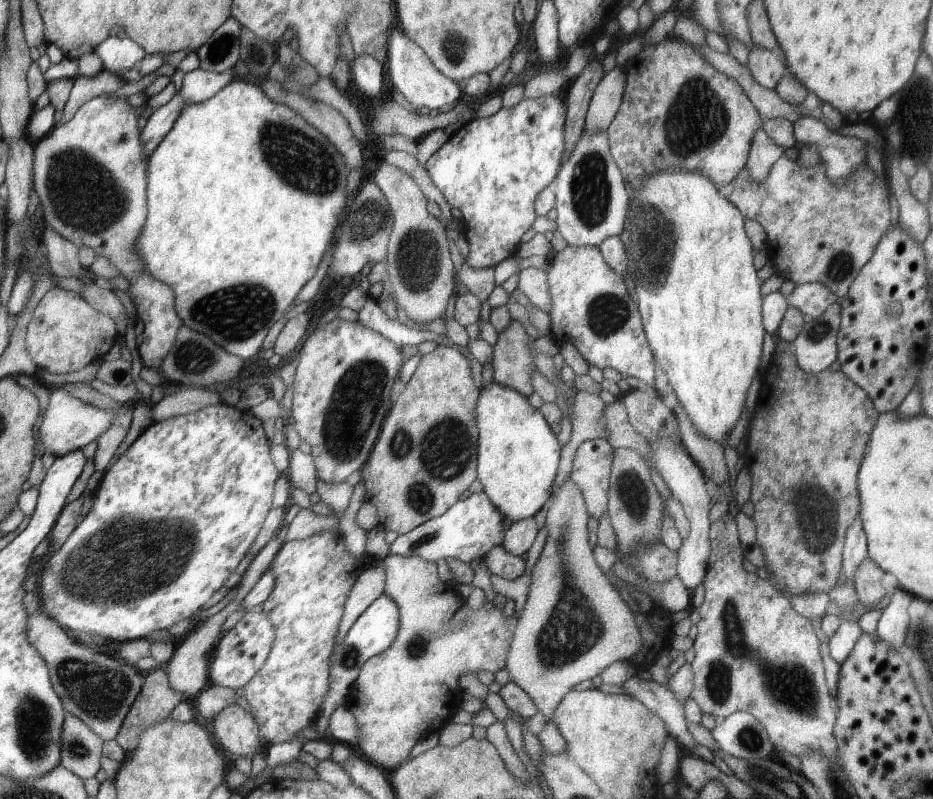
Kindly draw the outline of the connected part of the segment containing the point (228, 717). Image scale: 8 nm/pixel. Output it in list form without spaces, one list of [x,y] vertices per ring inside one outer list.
[[[238,703],[227,706],[216,716],[214,734],[220,746],[234,756],[253,756],[262,746],[258,722]]]

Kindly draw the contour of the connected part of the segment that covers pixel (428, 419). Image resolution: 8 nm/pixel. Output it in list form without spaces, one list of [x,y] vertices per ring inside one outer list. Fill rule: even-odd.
[[[438,345],[432,352],[421,356],[410,381],[389,410],[388,422],[384,421],[384,430],[380,430],[379,441],[368,457],[368,464],[361,470],[366,500],[376,506],[380,514],[379,524],[386,531],[406,534],[427,520],[444,514],[474,482],[476,452],[479,452],[475,408],[480,394],[472,378],[470,362],[460,348]]]

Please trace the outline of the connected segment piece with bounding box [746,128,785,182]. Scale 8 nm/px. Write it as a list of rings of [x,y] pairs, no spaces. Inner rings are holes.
[[[762,128],[756,130],[746,165],[746,170],[750,172],[750,180],[764,182],[768,178],[772,166],[784,155],[784,150],[784,148],[776,146],[776,142],[766,134],[766,130]]]

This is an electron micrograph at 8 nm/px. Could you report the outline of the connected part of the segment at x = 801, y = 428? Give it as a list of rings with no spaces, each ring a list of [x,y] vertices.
[[[791,350],[784,352],[775,352],[772,363],[766,370],[763,378],[762,392],[760,392],[760,404],[764,404],[768,416],[754,416],[750,424],[750,434],[748,434],[748,446],[752,446],[752,486],[749,500],[754,503],[753,521],[756,524],[757,544],[762,547],[765,567],[770,573],[770,579],[774,582],[773,586],[777,587],[784,595],[792,594],[818,594],[821,592],[830,593],[830,588],[836,582],[838,570],[842,566],[842,544],[847,541],[848,526],[856,520],[862,508],[862,498],[858,498],[859,491],[859,474],[858,468],[863,464],[864,448],[871,440],[871,433],[875,430],[876,420],[879,418],[879,411],[876,410],[875,403],[871,402],[867,391],[860,388],[849,376],[846,376],[842,369],[837,372],[832,370],[823,370],[822,373],[808,374],[804,372],[796,362],[796,356]]]

